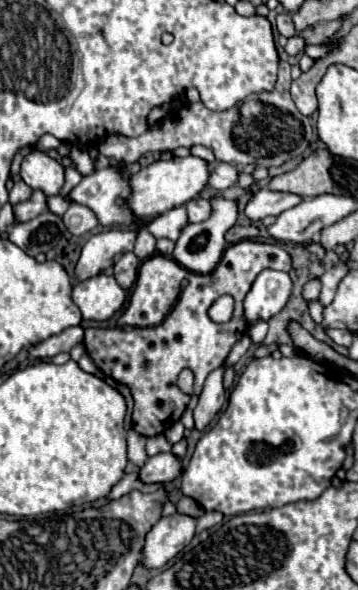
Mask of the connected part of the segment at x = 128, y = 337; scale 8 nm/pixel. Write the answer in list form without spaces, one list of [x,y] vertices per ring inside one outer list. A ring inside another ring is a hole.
[[[241,240],[225,248],[221,262],[209,274],[187,272],[187,286],[181,290],[175,306],[167,314],[167,318],[149,328],[87,328],[85,330],[85,350],[95,362],[95,366],[111,376],[119,384],[127,384],[131,388],[135,408],[131,414],[133,430],[141,436],[157,436],[175,424],[187,402],[189,394],[181,392],[177,386],[177,376],[181,370],[189,368],[195,376],[193,394],[199,394],[203,388],[203,380],[207,374],[219,364],[225,362],[231,346],[247,334],[249,322],[243,316],[243,298],[251,290],[253,280],[265,268],[273,268],[289,272],[292,268],[292,258],[279,244],[263,244],[253,240]],[[223,294],[235,298],[235,316],[227,324],[215,324],[207,316],[207,308]]]

